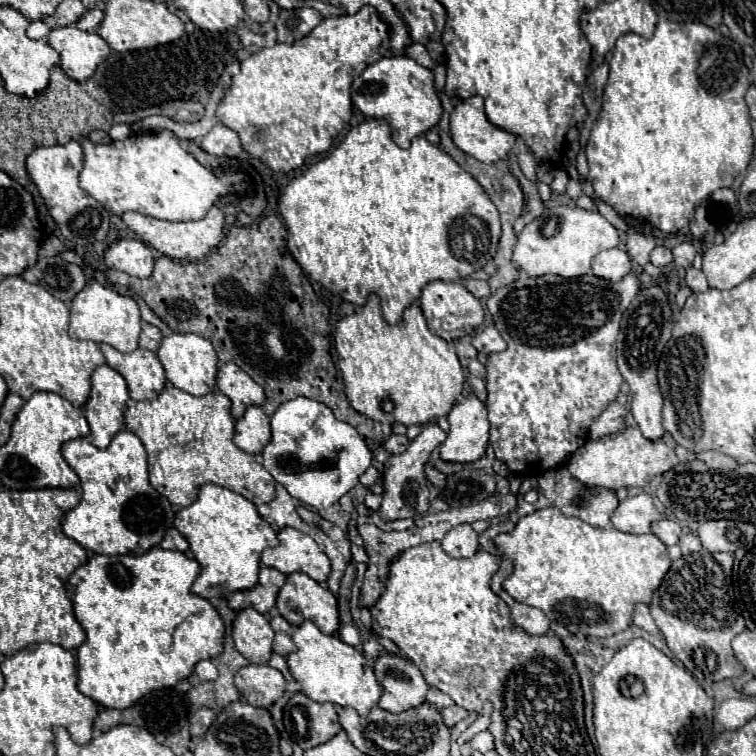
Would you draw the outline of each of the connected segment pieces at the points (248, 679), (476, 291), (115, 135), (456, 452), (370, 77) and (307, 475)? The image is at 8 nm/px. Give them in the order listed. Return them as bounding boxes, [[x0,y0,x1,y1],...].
[[236,664,286,708],[464,278,490,298],[110,124,132,140],[440,394,488,462],[352,56,442,148],[262,398,372,510]]

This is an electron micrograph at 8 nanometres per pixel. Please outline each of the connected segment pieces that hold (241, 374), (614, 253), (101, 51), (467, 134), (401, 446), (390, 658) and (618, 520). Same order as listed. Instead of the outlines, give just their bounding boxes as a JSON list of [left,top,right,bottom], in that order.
[[218,362,266,420],[592,248,632,282],[46,26,110,82],[450,96,516,164],[384,434,410,454],[374,654,428,714],[612,492,660,534]]

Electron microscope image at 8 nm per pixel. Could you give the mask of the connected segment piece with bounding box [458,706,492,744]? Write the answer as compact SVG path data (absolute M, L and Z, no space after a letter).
M484 706L484 710L482 710L482 718L474 720L474 722L472 722L472 724L470 724L462 734L460 734L458 744L464 744L464 742L472 740L478 732L486 730L486 728L488 728L488 724L490 724L490 712L492 712L492 708L490 708L490 706Z

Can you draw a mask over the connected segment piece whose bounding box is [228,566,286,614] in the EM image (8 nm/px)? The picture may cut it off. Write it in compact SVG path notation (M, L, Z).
M262 566L260 568L260 580L252 590L240 590L234 592L228 598L228 606L232 610L242 610L242 608L254 608L262 614L268 614L274 604L276 604L276 596L282 588L282 584L286 582L286 574L278 572L276 568L268 568Z

